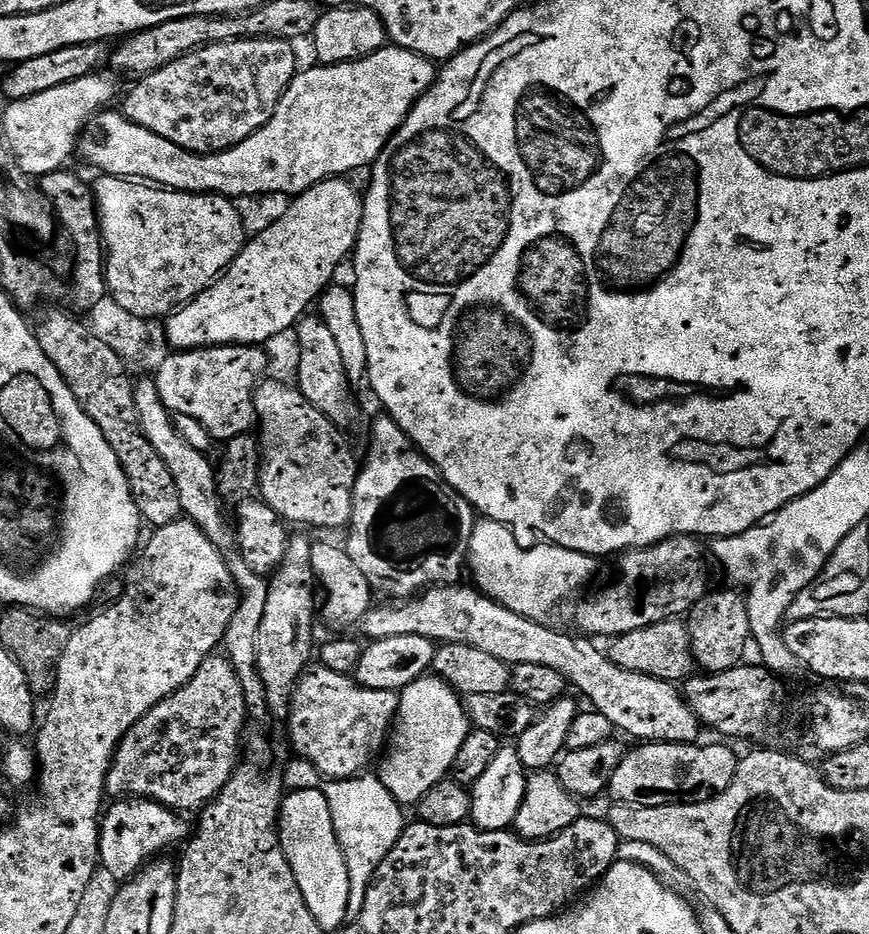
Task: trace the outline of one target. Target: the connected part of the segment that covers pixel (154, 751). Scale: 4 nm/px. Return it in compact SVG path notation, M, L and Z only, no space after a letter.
M223 654L206 657L186 687L154 706L154 710L146 713L124 736L108 771L107 795L152 800L177 814L199 813L215 800L240 767L240 743L244 740L244 723L249 720L242 682L238 682L232 663Z

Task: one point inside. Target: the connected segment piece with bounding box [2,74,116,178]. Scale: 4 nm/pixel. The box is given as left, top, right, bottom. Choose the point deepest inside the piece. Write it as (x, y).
(44, 132)

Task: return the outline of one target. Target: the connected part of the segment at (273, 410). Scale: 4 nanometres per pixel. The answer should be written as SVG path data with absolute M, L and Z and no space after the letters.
M265 379L256 389L256 418L258 432L264 439L262 459L258 464L258 492L265 504L280 515L281 520L292 524L309 524L312 528L344 528L352 522L354 486L358 475L358 456L348 452L341 429L323 416L300 393L299 387L280 380Z

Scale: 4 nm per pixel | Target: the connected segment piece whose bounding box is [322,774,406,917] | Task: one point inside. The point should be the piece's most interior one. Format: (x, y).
(368, 820)

